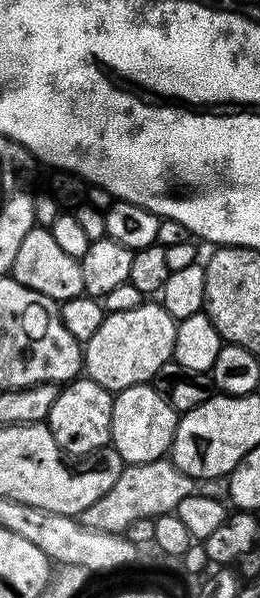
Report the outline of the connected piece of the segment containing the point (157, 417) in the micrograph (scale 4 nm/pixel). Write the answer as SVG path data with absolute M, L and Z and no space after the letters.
M153 384L133 385L117 390L112 407L111 435L109 444L126 465L139 465L161 461L170 452L174 428L179 414L165 401Z

